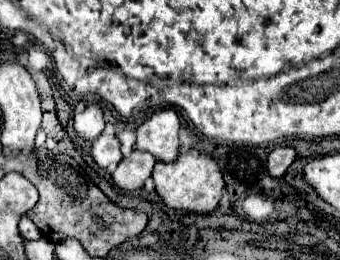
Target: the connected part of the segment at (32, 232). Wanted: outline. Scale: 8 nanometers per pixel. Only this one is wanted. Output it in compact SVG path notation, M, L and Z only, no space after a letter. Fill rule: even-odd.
M22 216L22 218L20 218L18 228L20 228L20 234L22 234L26 240L36 240L36 238L42 238L40 230L38 230L38 234L36 234L36 224L34 224L32 220L28 220L28 216Z

